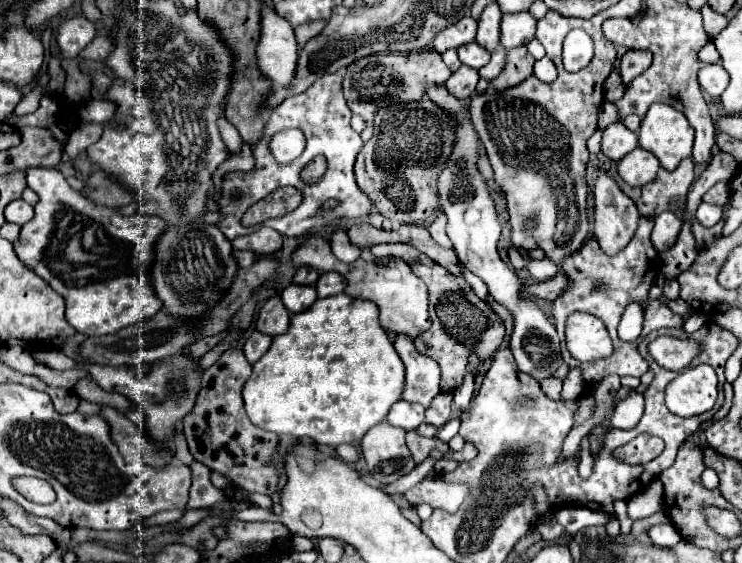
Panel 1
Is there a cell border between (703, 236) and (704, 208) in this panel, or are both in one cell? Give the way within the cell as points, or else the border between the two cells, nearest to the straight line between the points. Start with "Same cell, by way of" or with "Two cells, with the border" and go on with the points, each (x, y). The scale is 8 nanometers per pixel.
Two cells, with the border (696, 220), (703, 227), (711, 228), (713, 227), (713, 225), (716, 225), (722, 219), (722, 216), (724, 214)

